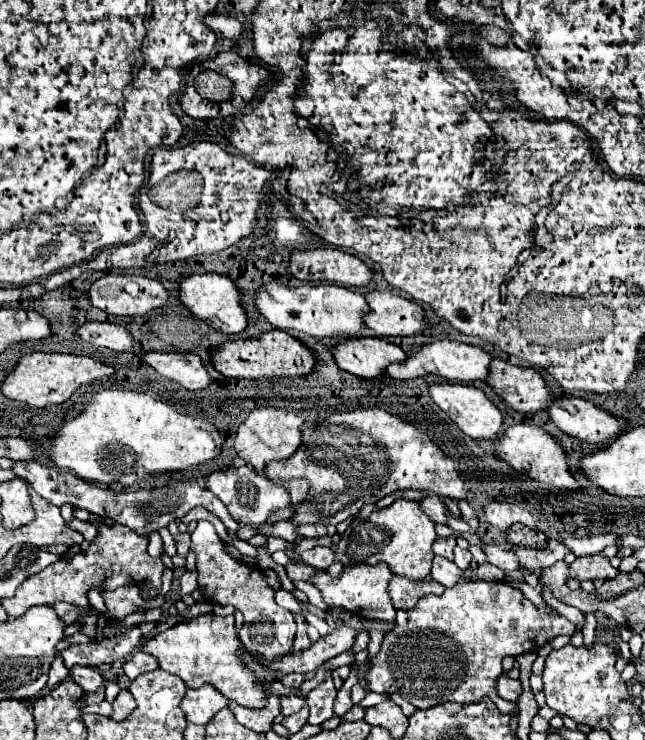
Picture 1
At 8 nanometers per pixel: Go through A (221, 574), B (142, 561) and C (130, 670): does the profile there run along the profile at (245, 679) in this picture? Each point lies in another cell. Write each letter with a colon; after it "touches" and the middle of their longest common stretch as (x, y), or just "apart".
A: touches (239, 639)
B: apart
C: touches (152, 656)

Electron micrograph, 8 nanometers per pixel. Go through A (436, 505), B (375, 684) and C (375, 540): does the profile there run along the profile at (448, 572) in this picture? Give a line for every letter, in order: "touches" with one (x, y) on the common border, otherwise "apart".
A: apart
B: touches (454, 585)
C: touches (431, 564)

